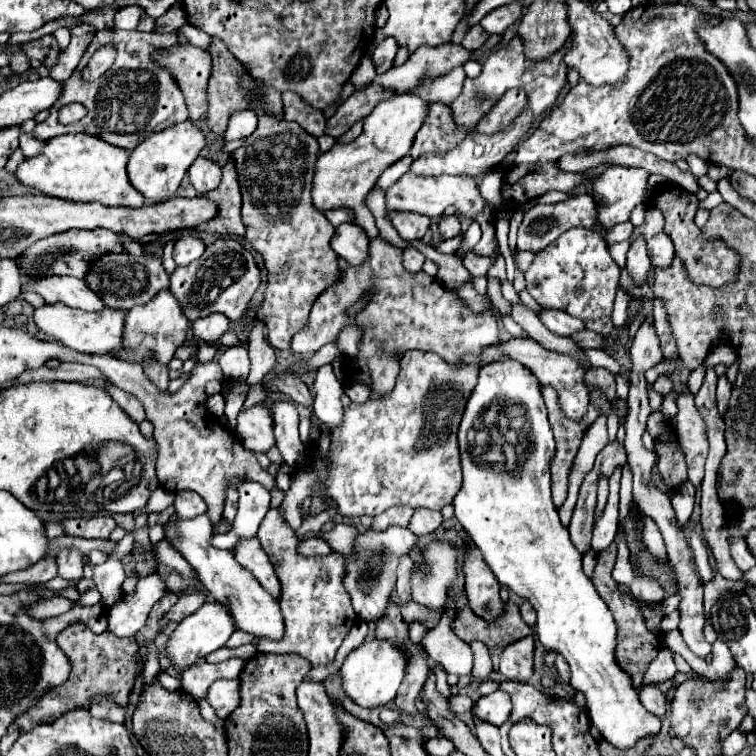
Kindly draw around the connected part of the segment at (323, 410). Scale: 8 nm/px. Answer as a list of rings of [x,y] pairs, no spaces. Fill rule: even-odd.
[[[331,364],[321,366],[315,376],[313,412],[329,428],[335,428],[335,424],[341,420],[341,408],[343,408],[339,400],[341,394],[343,394],[343,384],[335,378]]]

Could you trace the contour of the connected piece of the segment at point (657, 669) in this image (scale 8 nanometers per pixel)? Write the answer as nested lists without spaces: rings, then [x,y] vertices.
[[[661,648],[657,658],[649,664],[649,668],[645,672],[645,684],[659,684],[663,680],[673,678],[675,672],[677,672],[677,668],[675,668],[673,656],[671,656],[671,650]]]

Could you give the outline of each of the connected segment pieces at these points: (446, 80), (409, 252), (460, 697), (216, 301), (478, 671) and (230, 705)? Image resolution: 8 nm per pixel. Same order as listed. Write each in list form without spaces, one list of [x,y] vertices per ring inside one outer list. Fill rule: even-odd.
[[[459,66],[447,74],[441,74],[435,78],[425,78],[423,84],[409,90],[409,94],[415,94],[425,102],[451,104],[455,100],[455,96],[461,94],[463,80],[465,80],[465,72],[463,72],[463,66]]]
[[[413,246],[403,248],[403,266],[409,272],[419,272],[423,268],[423,262],[425,262],[425,258],[417,248],[413,248]]]
[[[457,694],[457,696],[451,696],[449,698],[449,710],[453,714],[467,712],[467,710],[471,710],[471,706],[473,706],[473,700],[467,694]]]
[[[225,238],[225,240],[215,240],[209,244],[199,260],[185,268],[177,268],[169,276],[171,284],[169,290],[181,304],[183,316],[187,320],[199,320],[209,316],[211,312],[221,312],[225,314],[231,322],[235,322],[243,310],[247,308],[247,302],[255,294],[255,290],[261,284],[261,272],[253,260],[253,254],[243,248],[239,240]]]
[[[471,642],[471,650],[475,654],[475,666],[473,666],[473,678],[483,682],[493,674],[491,668],[491,658],[489,658],[489,650],[483,642]]]
[[[217,680],[207,694],[207,702],[215,708],[219,718],[227,718],[241,702],[239,680]]]

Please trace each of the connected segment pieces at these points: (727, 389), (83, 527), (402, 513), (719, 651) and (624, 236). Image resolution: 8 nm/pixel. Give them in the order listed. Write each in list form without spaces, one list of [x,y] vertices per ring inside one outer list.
[[[719,376],[716,387],[716,404],[721,414],[725,414],[725,404],[729,402],[729,396],[731,396],[731,384],[729,384],[727,376]]]
[[[95,516],[95,518],[77,518],[65,522],[67,536],[79,536],[79,538],[93,538],[93,540],[107,540],[109,534],[115,528],[115,520],[111,516]]]
[[[393,506],[393,508],[385,510],[383,514],[375,516],[373,528],[375,528],[375,530],[385,530],[387,526],[393,526],[393,524],[397,524],[397,526],[407,526],[409,520],[411,520],[411,516],[413,516],[413,512],[415,512],[415,510],[409,508],[409,506]]]
[[[717,640],[713,644],[713,660],[709,662],[709,672],[705,674],[711,680],[725,680],[729,678],[729,670],[735,668],[735,660],[729,652],[729,648],[725,648],[725,644],[721,644],[721,640]]]
[[[625,222],[625,224],[613,226],[611,232],[605,234],[605,240],[607,242],[623,242],[623,240],[629,240],[631,234],[633,234],[633,224],[631,222]]]

